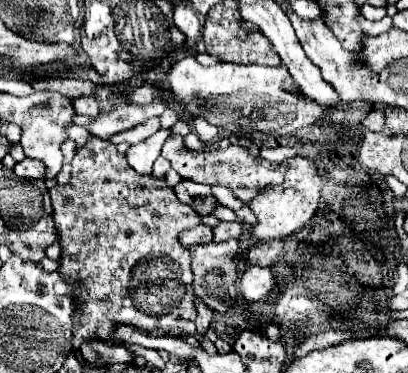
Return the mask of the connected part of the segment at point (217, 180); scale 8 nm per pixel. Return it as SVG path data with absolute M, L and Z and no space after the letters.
M170 136L162 148L162 156L172 162L172 168L182 178L188 178L188 180L194 180L200 184L208 184L208 186L214 186L214 184L226 186L234 192L236 198L242 200L244 206L248 206L252 202L254 194L258 194L258 190L262 190L264 186L282 184L284 172L288 170L288 166L284 166L284 162L270 162L270 160L264 160L262 156L252 156L246 148L242 148L238 144L228 144L226 148L214 146L208 152L194 152L184 146L184 136Z

